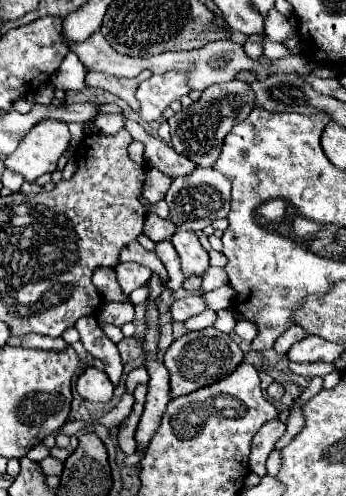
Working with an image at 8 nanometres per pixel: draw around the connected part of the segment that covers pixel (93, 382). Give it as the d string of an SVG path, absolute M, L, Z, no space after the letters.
M87 367L77 377L77 393L93 403L107 403L113 397L113 383L109 381L105 371L99 371L95 367Z

